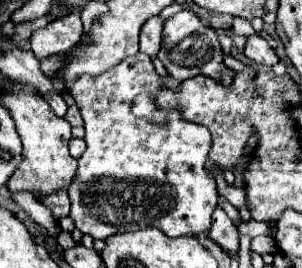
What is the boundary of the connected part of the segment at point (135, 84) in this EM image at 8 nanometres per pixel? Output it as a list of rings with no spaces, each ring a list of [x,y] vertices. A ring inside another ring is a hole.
[[[136,53],[134,57],[128,57],[116,65],[116,69],[108,69],[102,75],[80,75],[68,87],[68,93],[74,97],[80,109],[86,131],[86,151],[78,159],[80,171],[76,171],[74,181],[68,187],[72,201],[70,217],[82,233],[92,235],[94,239],[108,239],[116,233],[132,233],[144,227],[156,227],[168,237],[182,237],[206,233],[206,229],[210,229],[210,217],[216,209],[218,197],[216,181],[204,169],[210,149],[210,131],[206,127],[182,121],[172,99],[174,91],[160,85],[160,75],[154,71],[146,53]],[[142,91],[154,93],[162,109],[166,109],[164,125],[150,125],[148,121],[142,121],[130,113],[130,101]]]

